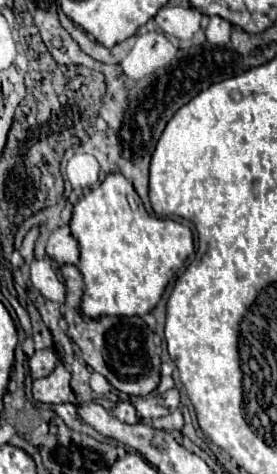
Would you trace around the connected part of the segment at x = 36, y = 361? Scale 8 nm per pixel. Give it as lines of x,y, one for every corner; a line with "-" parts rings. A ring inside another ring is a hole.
40,349
30,357
28,365
30,365
32,379
48,377
48,373
52,373
52,369
56,367
56,353
52,349

